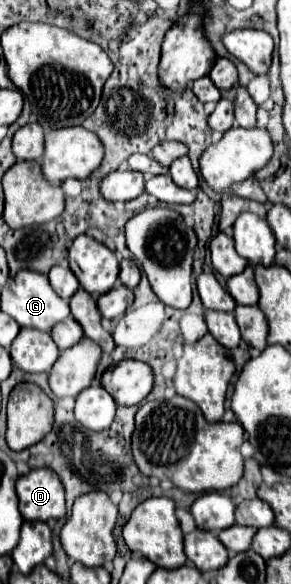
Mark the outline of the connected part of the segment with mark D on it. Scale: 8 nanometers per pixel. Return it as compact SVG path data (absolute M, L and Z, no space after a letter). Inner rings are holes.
M32 469L28 475L22 475L16 483L20 513L26 521L48 521L62 519L66 515L64 505L64 487L48 469Z

